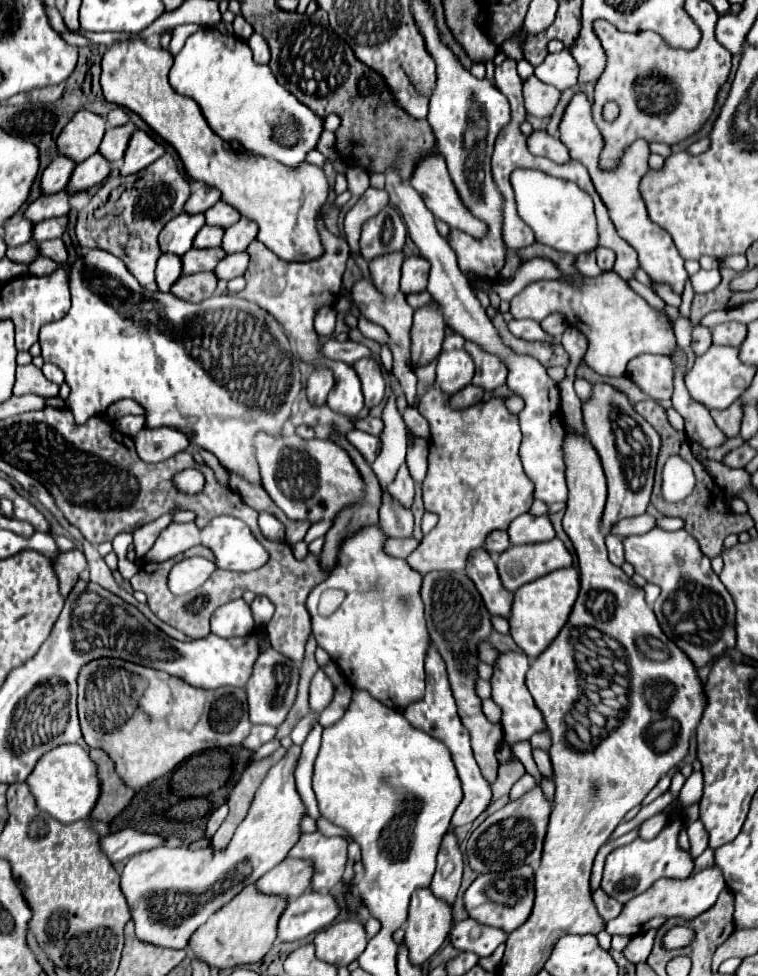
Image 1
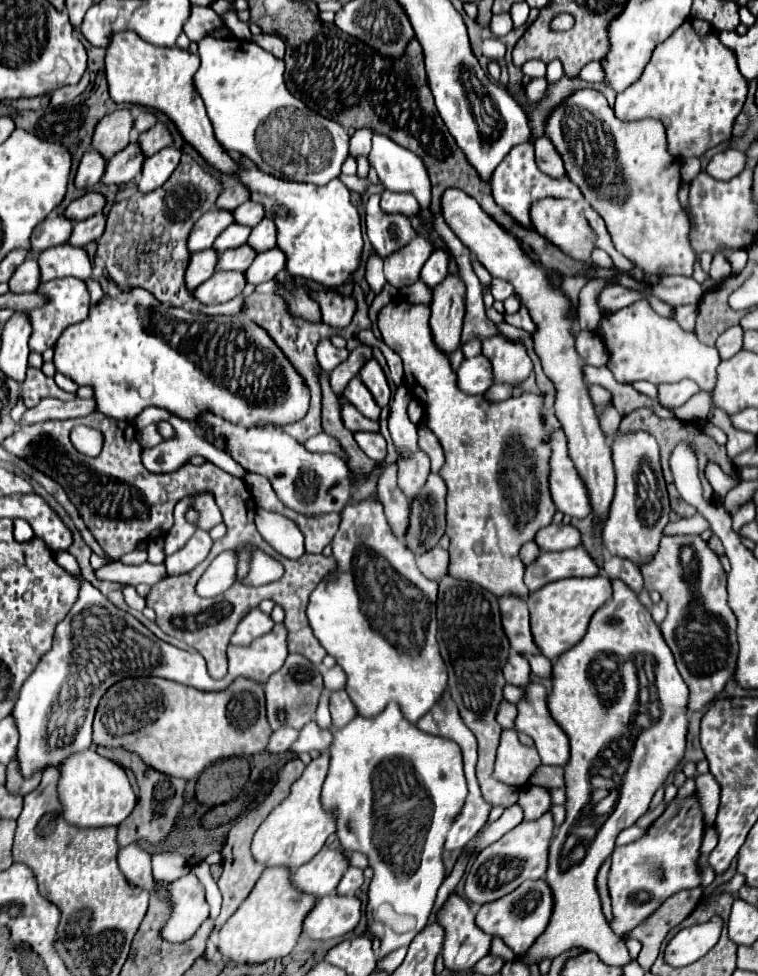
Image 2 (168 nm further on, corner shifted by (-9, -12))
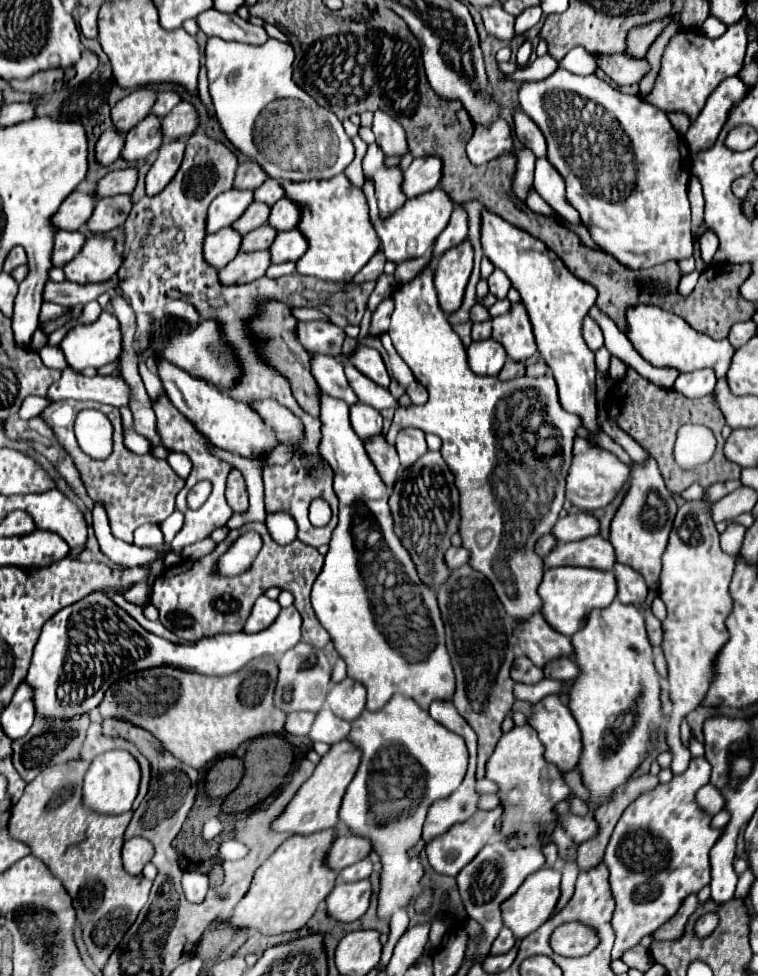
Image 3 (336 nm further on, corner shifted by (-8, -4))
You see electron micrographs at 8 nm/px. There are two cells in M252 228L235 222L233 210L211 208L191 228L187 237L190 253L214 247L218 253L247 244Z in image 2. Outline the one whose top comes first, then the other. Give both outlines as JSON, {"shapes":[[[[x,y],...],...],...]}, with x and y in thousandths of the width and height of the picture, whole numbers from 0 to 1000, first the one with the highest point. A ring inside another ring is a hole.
{"shapes":[[[[282,212],[270,217],[256,228],[251,241],[247,243],[247,253],[251,259],[281,253],[285,244],[306,228],[310,228],[307,215]]],[[[315,227],[302,230],[301,234],[285,244],[281,253],[288,259],[297,258],[305,254],[314,254],[319,250],[326,250],[331,238],[332,234],[315,230]]]]}

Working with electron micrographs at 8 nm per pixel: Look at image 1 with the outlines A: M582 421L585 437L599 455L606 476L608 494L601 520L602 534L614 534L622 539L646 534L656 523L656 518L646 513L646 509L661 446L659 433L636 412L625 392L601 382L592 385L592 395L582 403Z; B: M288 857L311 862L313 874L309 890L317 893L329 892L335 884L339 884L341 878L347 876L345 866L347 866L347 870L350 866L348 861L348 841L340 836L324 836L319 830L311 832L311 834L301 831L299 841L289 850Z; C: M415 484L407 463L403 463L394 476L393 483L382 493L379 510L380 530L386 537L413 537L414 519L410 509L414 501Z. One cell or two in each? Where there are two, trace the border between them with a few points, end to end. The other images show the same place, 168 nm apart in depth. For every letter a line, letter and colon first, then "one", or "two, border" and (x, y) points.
A: two, border (645, 513), (619, 519), (610, 528), (610, 533)
B: one
C: two, border (386, 490), (402, 507), (409, 509)

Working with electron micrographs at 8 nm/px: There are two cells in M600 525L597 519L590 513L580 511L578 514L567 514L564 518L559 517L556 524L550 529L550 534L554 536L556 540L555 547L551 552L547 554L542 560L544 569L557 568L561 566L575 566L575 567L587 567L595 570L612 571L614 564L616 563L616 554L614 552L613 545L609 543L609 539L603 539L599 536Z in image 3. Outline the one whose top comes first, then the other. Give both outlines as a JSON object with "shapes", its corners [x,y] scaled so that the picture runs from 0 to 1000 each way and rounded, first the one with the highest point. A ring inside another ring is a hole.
{"shapes":[[[[765,524],[763,527],[748,527],[744,531],[737,530],[734,537],[726,542],[726,547],[731,549],[734,556],[736,555],[753,555],[760,553],[768,553],[777,549],[789,548],[792,545],[792,538],[788,532],[778,526]]],[[[785,548],[753,555],[736,555],[716,573],[718,583],[740,580],[807,585],[813,568],[803,552]]]]}

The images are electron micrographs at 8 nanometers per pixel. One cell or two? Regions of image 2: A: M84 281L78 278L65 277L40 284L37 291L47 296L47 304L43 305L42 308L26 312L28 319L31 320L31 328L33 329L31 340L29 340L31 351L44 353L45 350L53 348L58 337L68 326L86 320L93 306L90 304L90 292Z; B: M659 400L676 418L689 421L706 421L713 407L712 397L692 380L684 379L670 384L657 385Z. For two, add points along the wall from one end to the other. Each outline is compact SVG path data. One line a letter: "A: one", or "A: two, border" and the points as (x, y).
A: one
B: two, border (700, 391), (679, 406), (666, 407)

